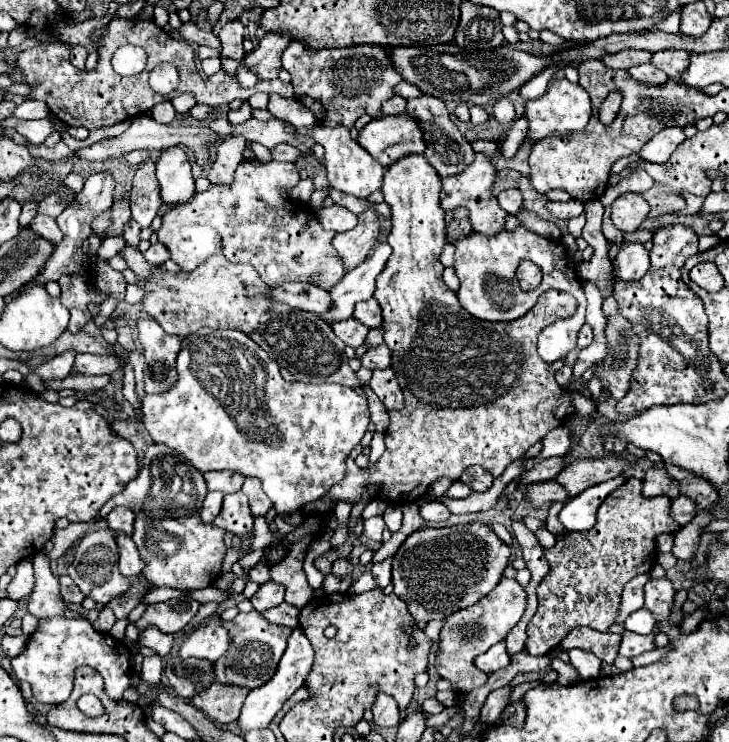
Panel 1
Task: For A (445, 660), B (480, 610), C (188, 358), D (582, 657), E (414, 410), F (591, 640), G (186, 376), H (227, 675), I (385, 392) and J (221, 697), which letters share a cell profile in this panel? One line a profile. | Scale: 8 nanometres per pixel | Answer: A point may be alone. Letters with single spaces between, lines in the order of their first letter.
A B
C G
D
E
F
H
I
J

